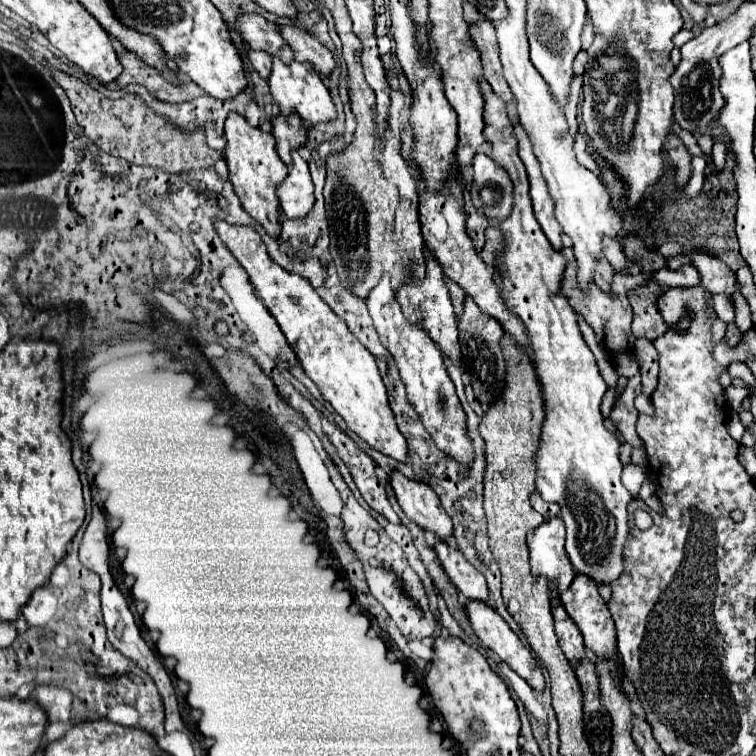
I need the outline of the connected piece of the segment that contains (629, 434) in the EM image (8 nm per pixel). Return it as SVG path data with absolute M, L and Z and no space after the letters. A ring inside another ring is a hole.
M635 374L629 378L627 388L619 394L617 402L612 407L610 419L615 428L623 434L625 442L631 444L633 448L641 448L643 442L637 438L635 425L638 418L638 412L635 410L635 396L641 392L641 376Z

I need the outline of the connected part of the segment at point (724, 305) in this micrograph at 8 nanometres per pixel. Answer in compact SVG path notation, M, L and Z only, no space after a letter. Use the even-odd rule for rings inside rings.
M715 294L713 302L715 302L715 312L723 322L735 322L737 314L735 314L735 306L729 294Z

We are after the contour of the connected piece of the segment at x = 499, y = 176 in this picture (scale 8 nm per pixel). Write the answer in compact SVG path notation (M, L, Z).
M483 152L473 160L471 200L487 218L505 220L513 210L513 186L507 172Z

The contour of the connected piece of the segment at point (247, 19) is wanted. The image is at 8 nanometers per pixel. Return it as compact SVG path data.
M243 14L237 18L235 28L243 42L253 50L265 50L267 54L283 54L285 40L281 38L277 26L267 22L259 14Z

